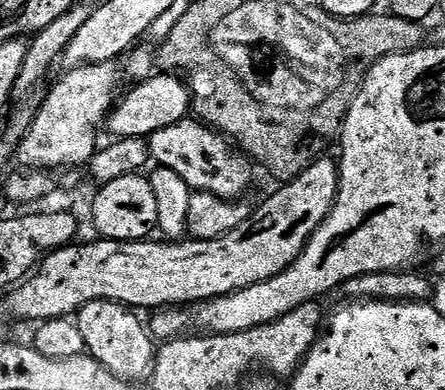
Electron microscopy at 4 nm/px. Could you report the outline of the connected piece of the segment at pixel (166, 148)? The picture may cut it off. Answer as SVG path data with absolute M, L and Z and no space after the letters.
M186 117L167 129L159 129L149 136L147 146L152 162L157 167L166 167L171 169L171 173L177 173L190 192L237 201L249 187L250 164L246 156L236 150L225 136L196 118Z

